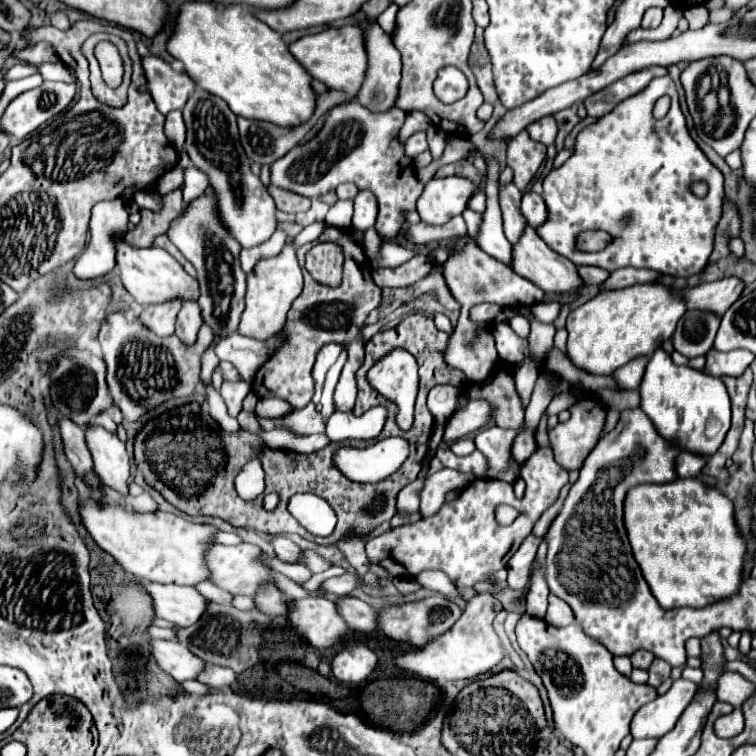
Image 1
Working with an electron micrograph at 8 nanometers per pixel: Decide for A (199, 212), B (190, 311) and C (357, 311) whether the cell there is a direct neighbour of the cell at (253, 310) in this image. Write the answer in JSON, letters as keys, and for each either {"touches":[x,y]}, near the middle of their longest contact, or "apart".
{"A":{"touches":[244,303]},"B":"apart","C":{"touches":[291,303]}}

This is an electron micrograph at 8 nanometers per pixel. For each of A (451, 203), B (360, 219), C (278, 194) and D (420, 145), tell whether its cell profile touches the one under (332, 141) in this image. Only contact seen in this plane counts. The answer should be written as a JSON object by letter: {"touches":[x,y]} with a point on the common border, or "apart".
{"A":{"touches":[419,196]},"B":{"touches":[376,200]},"C":{"touches":[290,190]},"D":{"touches":[407,154]}}

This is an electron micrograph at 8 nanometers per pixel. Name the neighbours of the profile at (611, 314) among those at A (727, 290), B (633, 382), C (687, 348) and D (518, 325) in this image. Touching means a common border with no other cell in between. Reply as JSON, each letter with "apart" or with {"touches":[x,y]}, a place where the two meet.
{"A":{"touches":[684,298]},"B":{"touches":[629,361]},"C":{"touches":[677,322]},"D":"apart"}

